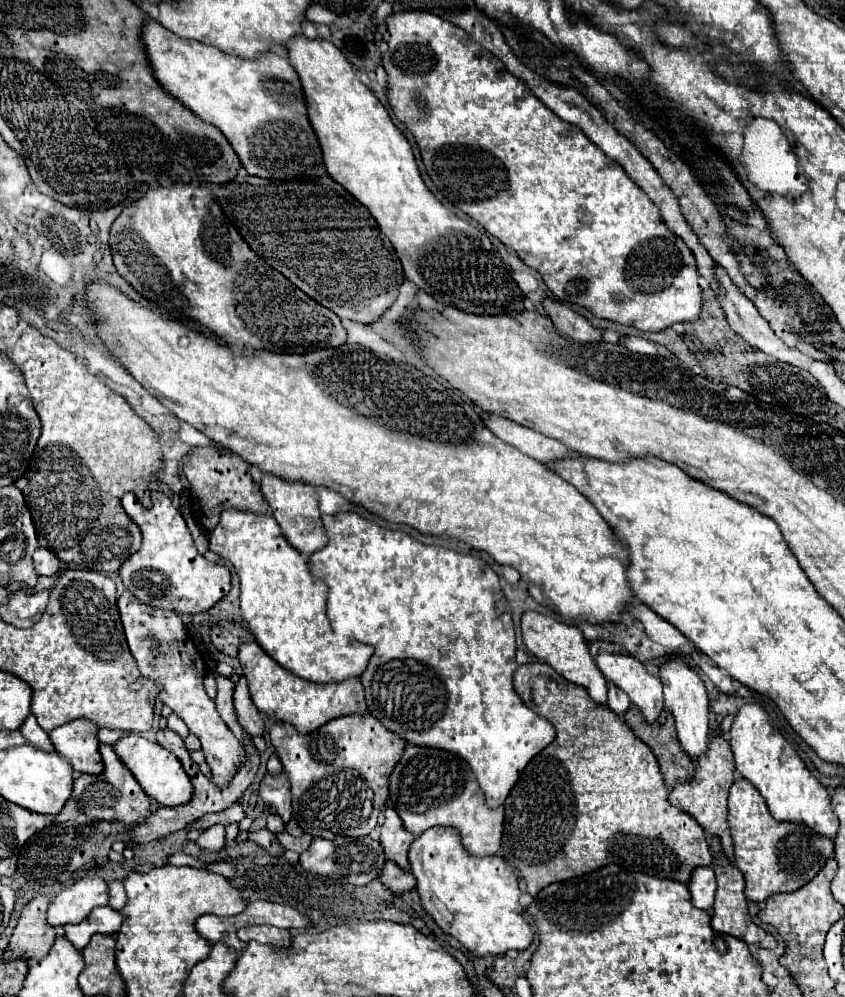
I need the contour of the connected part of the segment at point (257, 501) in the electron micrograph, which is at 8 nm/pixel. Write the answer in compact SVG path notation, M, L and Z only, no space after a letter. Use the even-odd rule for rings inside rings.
M195 446L187 456L189 460L185 462L183 472L191 486L191 512L205 530L213 530L217 526L225 508L239 508L255 514L269 512L269 504L261 494L259 484L251 478L249 464L243 458L219 446Z

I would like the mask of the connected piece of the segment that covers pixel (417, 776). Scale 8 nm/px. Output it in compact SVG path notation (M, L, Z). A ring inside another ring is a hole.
M409 744L391 774L389 804L397 810L409 832L419 834L431 826L453 826L461 832L465 848L475 856L491 856L501 848L503 806L489 808L471 766L447 750Z

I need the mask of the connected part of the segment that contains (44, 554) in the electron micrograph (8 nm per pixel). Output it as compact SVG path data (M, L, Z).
M45 548L35 550L33 558L35 558L35 570L41 576L57 576L57 572L61 570L61 560L53 552L49 552Z

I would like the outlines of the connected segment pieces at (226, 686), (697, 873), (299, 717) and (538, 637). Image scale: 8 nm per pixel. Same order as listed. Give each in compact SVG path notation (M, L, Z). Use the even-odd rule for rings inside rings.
M215 672L215 680L217 680L217 698L215 698L217 710L219 710L221 718L229 724L231 732L235 732L239 740L243 740L243 728L239 726L235 710L233 710L233 688L235 688L235 684L229 678L219 676L217 672Z
M695 868L689 880L689 892L691 900L697 908L711 910L713 908L713 898L715 898L715 872L713 868Z
M255 640L241 644L239 662L255 706L271 718L293 724L301 734L315 732L331 718L339 718L345 714L365 714L365 692L359 678L349 678L335 684L315 684L303 680L279 666Z
M529 610L521 618L521 634L523 634L523 642L531 654L545 660L565 680L583 686L595 702L599 702L599 704L607 702L607 680L599 672L595 658L589 654L589 644L577 626L571 626L571 624L565 624L565 622L559 622L559 620L553 620L549 616Z

